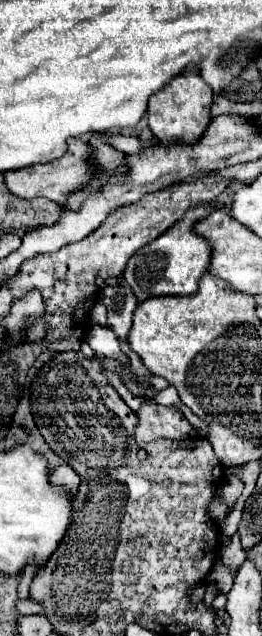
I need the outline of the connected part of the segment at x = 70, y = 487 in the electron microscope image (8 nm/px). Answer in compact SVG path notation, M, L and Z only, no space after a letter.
M62 464L62 466L54 468L52 474L50 474L50 484L56 486L56 488L62 488L66 492L76 492L80 482L82 482L80 476L68 464Z

